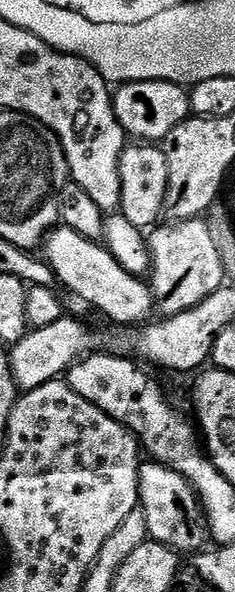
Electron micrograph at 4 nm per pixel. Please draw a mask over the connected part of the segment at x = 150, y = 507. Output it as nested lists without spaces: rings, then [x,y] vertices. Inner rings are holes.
[[[141,461],[139,509],[146,512],[151,541],[160,542],[184,556],[195,555],[209,545],[208,514],[200,500],[199,491],[186,476],[163,466],[161,462]]]

